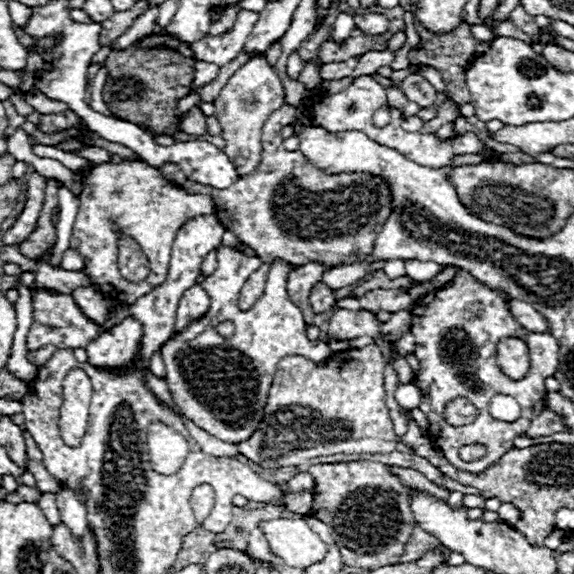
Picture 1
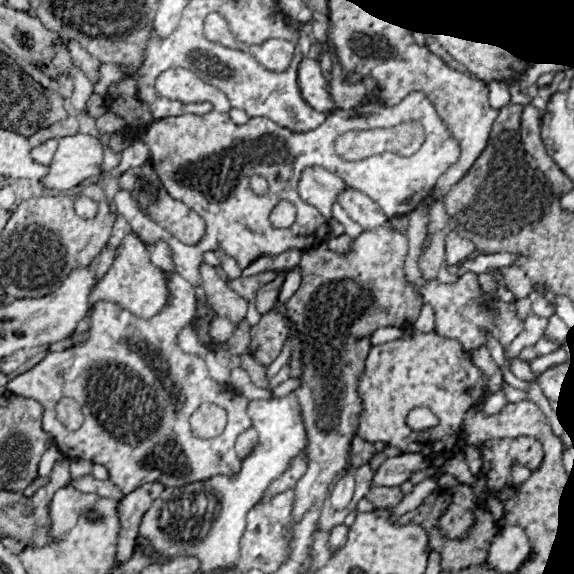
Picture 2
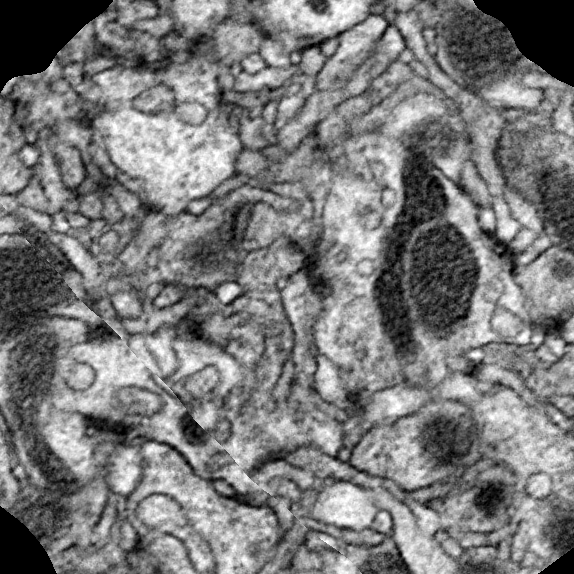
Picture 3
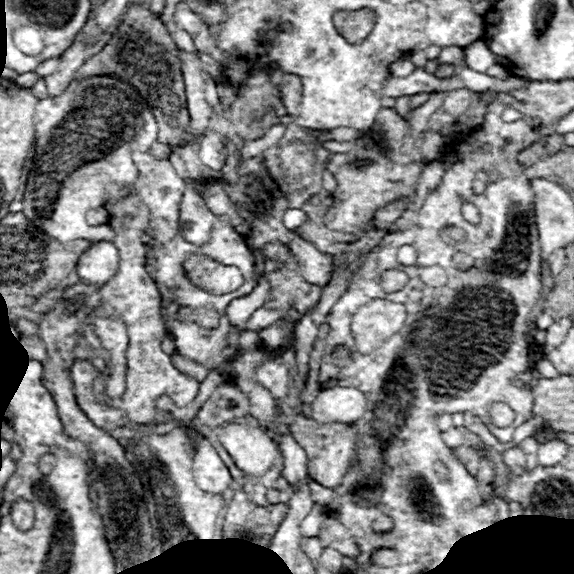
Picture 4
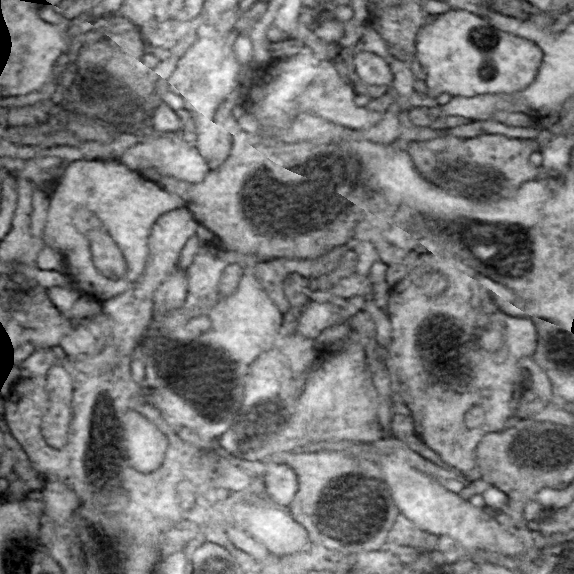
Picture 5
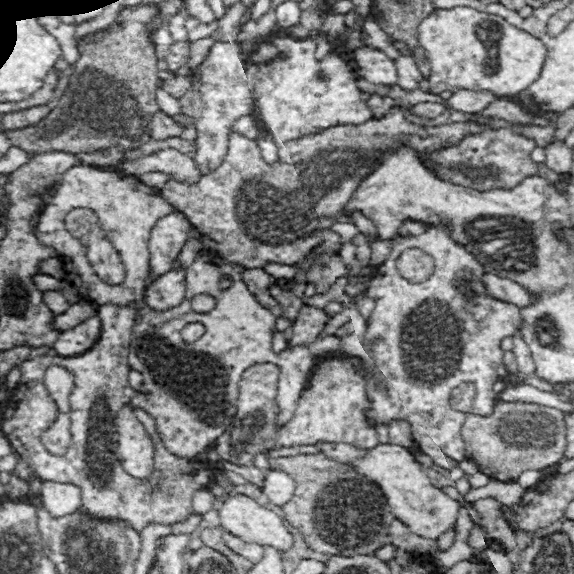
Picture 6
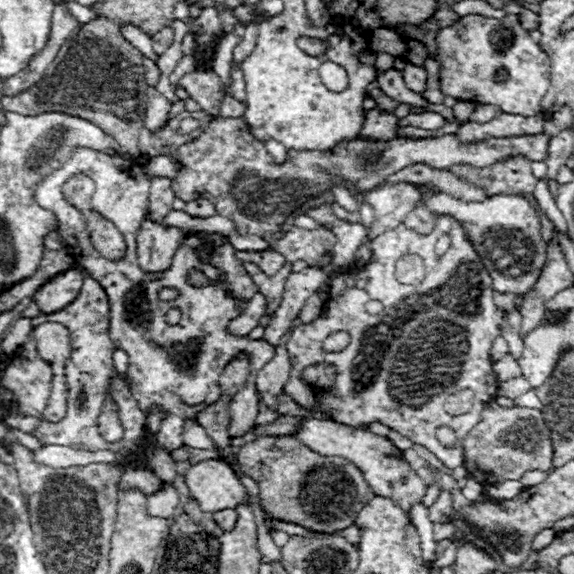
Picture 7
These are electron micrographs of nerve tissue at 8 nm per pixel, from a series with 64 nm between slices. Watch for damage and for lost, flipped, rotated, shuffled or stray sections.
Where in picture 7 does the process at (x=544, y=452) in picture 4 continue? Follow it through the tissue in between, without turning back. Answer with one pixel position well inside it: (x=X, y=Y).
(x=509, y=490)

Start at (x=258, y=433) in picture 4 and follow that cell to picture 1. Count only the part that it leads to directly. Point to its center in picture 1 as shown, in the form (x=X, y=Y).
(x=295, y=542)

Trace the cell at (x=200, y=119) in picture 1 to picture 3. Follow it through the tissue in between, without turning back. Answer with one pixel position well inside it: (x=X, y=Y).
(x=81, y=259)

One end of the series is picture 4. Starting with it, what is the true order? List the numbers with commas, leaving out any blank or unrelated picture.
4, 3, 7, 2, 6, 5, 1

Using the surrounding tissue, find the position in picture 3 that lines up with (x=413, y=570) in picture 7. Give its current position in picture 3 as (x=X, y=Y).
(x=562, y=446)

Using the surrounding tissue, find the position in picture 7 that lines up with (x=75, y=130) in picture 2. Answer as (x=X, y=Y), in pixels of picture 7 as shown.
(x=194, y=502)

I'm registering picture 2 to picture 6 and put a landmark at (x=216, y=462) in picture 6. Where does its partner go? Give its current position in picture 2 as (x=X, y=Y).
(x=134, y=158)

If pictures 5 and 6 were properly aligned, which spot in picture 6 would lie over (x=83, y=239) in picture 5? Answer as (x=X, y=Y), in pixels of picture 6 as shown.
(x=80, y=244)

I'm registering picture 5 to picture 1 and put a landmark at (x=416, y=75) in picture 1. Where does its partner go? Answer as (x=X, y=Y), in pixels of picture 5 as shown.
(x=366, y=50)

